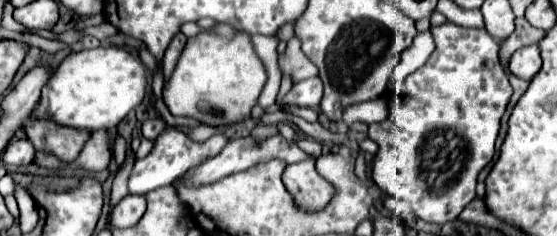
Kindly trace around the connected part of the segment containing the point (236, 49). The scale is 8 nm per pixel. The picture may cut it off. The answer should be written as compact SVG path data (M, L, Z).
M216 23L214 29L188 39L162 95L176 117L192 117L212 127L228 127L252 117L252 107L258 105L266 81L266 67L254 51L250 33L238 31L228 23Z

